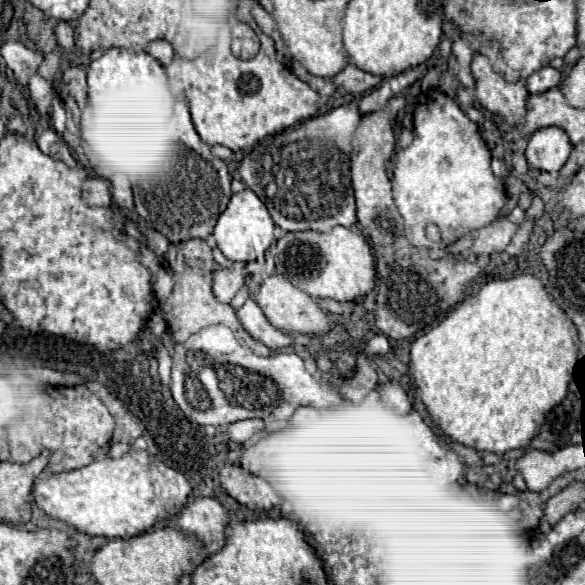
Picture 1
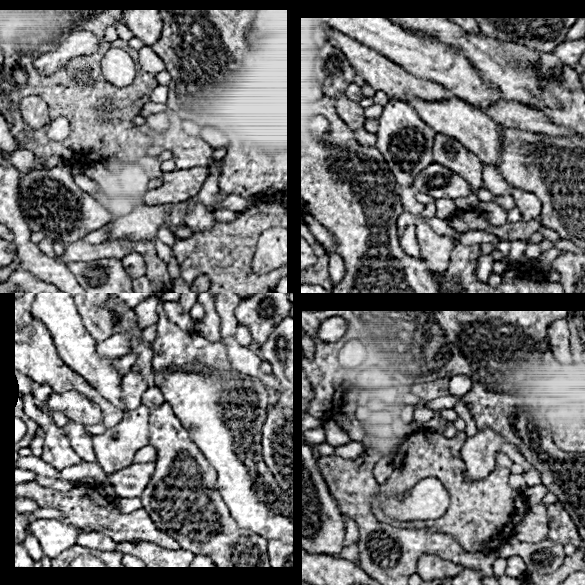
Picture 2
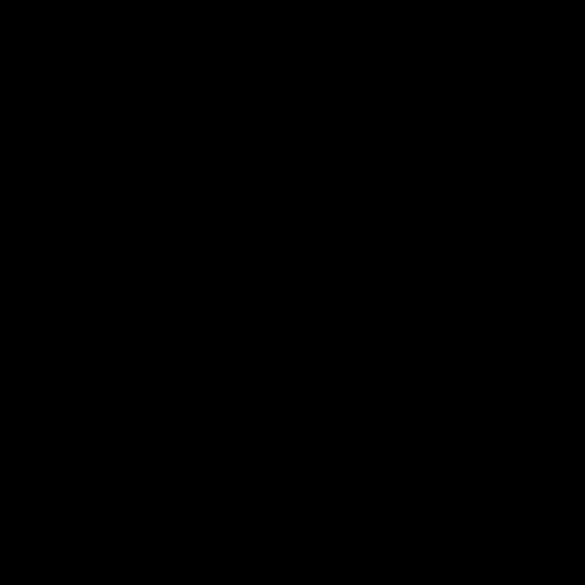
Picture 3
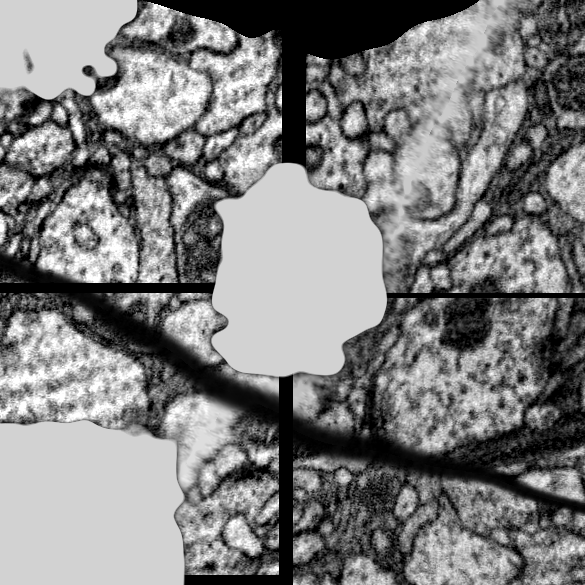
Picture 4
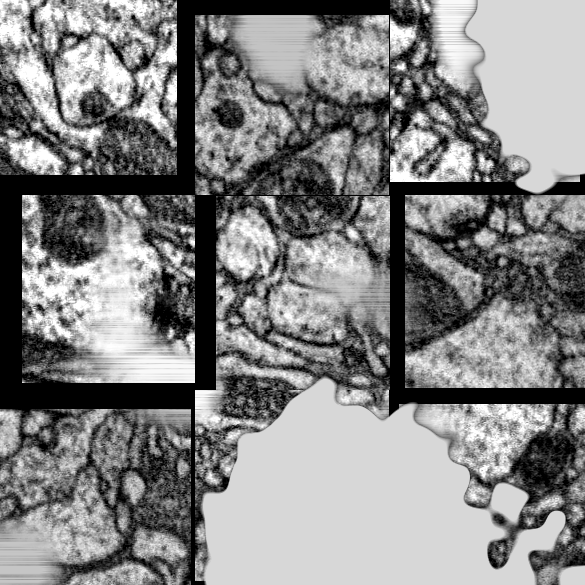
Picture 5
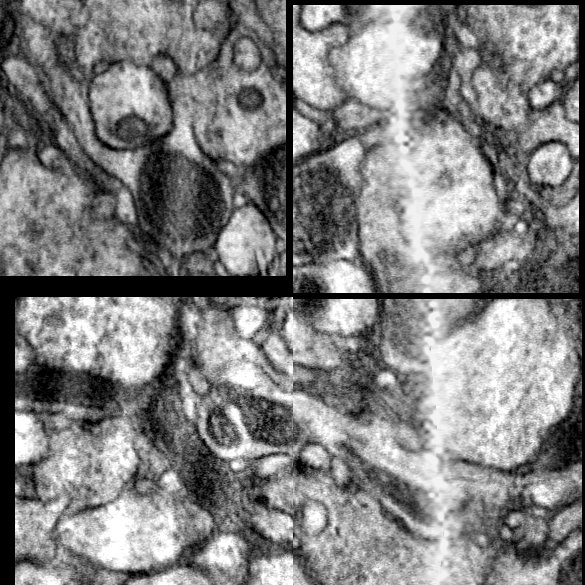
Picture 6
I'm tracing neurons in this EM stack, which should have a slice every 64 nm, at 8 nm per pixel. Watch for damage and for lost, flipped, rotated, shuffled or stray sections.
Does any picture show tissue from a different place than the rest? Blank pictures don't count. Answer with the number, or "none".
2

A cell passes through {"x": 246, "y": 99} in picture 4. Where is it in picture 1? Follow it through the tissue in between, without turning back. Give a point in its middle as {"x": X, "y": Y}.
{"x": 312, "y": 27}

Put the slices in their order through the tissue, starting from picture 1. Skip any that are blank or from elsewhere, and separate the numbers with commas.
1, 6, 4, 5

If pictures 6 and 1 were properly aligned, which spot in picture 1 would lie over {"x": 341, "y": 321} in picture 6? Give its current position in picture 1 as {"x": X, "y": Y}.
{"x": 335, "y": 285}

